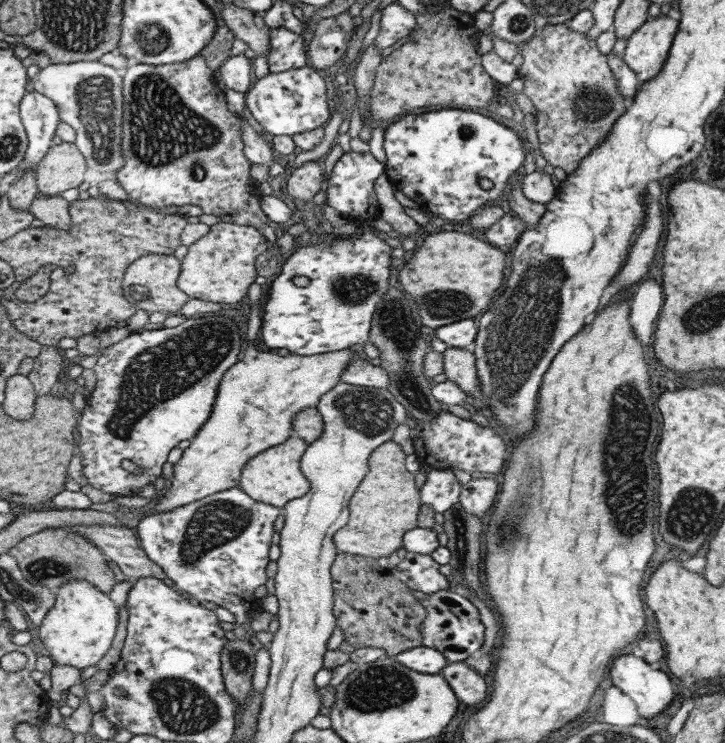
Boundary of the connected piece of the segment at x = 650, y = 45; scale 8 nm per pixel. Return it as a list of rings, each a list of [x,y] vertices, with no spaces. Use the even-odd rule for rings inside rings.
[[[659,13],[626,38],[622,59],[640,83],[652,79],[661,70],[677,25],[677,20]]]

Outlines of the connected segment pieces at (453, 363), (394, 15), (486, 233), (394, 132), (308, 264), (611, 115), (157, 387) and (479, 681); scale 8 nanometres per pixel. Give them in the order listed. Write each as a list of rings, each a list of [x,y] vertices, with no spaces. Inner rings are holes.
[[[447,347],[442,353],[442,369],[446,379],[453,381],[459,389],[467,393],[467,398],[480,392],[472,352]]]
[[[393,2],[382,8],[377,36],[373,38],[372,44],[378,50],[383,50],[387,46],[398,45],[414,24],[414,14]]]
[[[507,212],[487,230],[481,230],[481,238],[485,240],[485,243],[499,250],[507,251],[526,230],[527,227],[523,224],[523,220],[519,220],[513,212]]]
[[[449,108],[449,110],[441,109],[424,113],[410,113],[406,114],[404,117],[398,118],[396,121],[387,123],[384,127],[382,148],[385,152],[385,164],[383,165],[383,168],[385,176],[392,182],[392,188],[405,194],[405,196],[411,199],[416,206],[427,209],[429,213],[440,218],[442,222],[461,222],[465,219],[472,218],[475,213],[492,205],[492,202],[496,201],[499,196],[501,196],[501,190],[505,190],[507,180],[513,176],[513,172],[515,172],[519,166],[523,166],[524,148],[521,147],[521,145],[521,141],[517,139],[517,135],[515,135],[513,130],[493,121],[490,117],[485,117],[484,115],[471,110]],[[480,179],[490,180],[492,184],[491,187],[489,189],[482,189],[479,185]]]
[[[363,225],[361,231],[355,234],[357,236],[331,237],[325,244],[313,246],[303,243],[285,259],[277,278],[271,282],[260,322],[261,340],[270,351],[283,348],[299,356],[311,356],[349,349],[350,346],[367,341],[373,311],[381,295],[388,289],[391,267],[389,255],[392,252],[383,240],[379,240],[370,232],[370,229],[369,225]],[[294,276],[306,277],[307,286],[295,287],[291,282]]]
[[[566,23],[552,24],[544,26],[540,31],[535,33],[529,40],[520,45],[519,53],[522,56],[522,64],[517,68],[517,73],[523,80],[522,93],[529,99],[529,102],[535,108],[535,132],[538,138],[538,149],[541,156],[553,167],[561,168],[565,173],[574,171],[580,160],[587,156],[600,142],[607,136],[612,124],[616,122],[627,107],[624,96],[618,91],[613,73],[609,70],[606,56],[597,51],[595,39],[590,39],[586,33],[578,33],[571,30]]]
[[[220,313],[207,314],[197,316],[195,318],[185,318],[185,321],[175,327],[155,330],[139,329],[135,332],[131,331],[128,336],[105,348],[92,368],[96,382],[90,395],[85,399],[84,406],[80,418],[76,421],[76,429],[79,434],[78,450],[80,454],[81,474],[85,475],[87,483],[91,487],[105,492],[105,494],[113,494],[118,496],[136,495],[140,488],[153,482],[157,477],[161,476],[161,465],[166,461],[166,455],[171,448],[175,448],[181,440],[191,440],[195,433],[201,428],[201,425],[208,419],[213,401],[215,400],[216,388],[223,372],[237,362],[237,354],[241,345],[241,338],[237,325],[231,317],[223,316]],[[122,460],[131,460],[133,464],[143,468],[143,474],[131,474],[127,470],[123,470],[119,464]]]
[[[462,661],[447,663],[441,669],[440,675],[460,704],[469,707],[485,702],[487,695],[485,680]]]

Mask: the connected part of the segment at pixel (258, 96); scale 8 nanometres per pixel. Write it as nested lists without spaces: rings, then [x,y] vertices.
[[[311,66],[285,70],[280,73],[267,73],[255,80],[244,98],[244,106],[262,126],[266,137],[293,136],[299,132],[313,130],[328,121],[325,83]]]

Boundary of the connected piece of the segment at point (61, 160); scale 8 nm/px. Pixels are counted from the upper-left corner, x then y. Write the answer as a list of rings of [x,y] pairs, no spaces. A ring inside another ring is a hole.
[[[61,141],[51,145],[35,166],[36,189],[41,195],[58,195],[76,188],[82,181],[86,164],[74,143]]]

